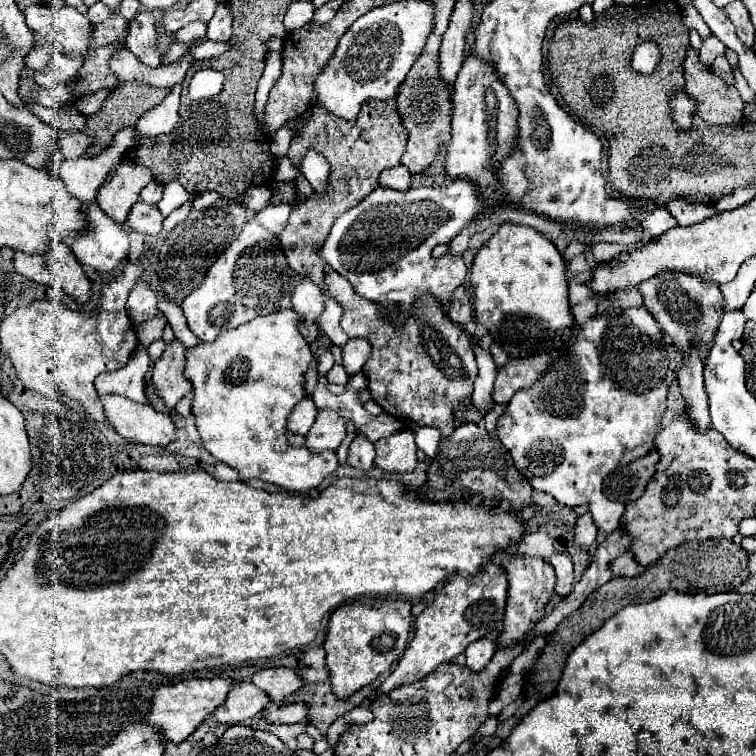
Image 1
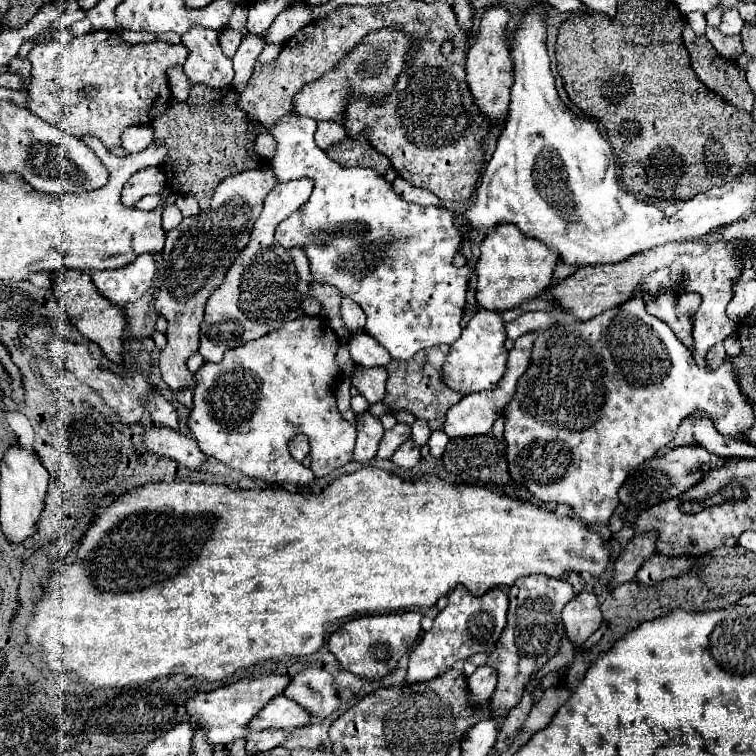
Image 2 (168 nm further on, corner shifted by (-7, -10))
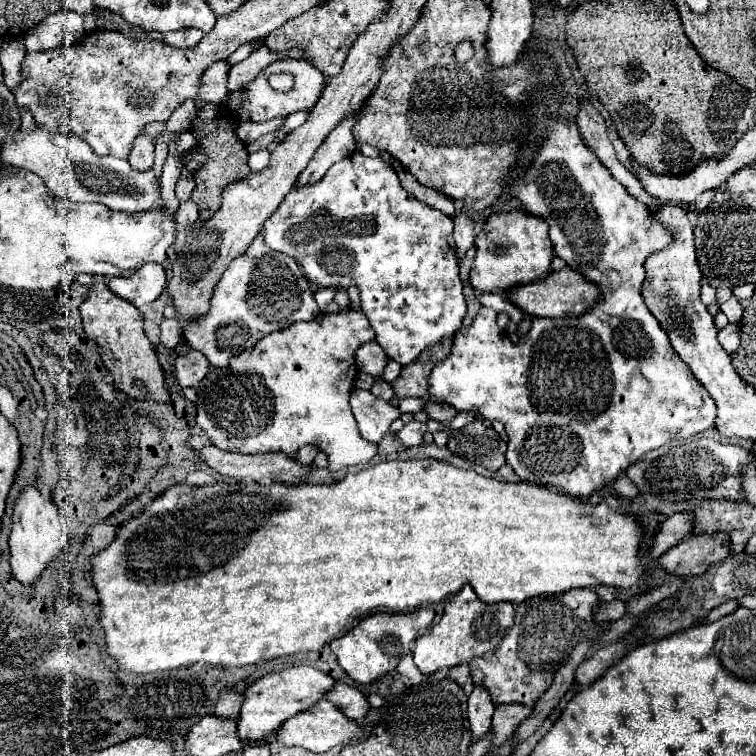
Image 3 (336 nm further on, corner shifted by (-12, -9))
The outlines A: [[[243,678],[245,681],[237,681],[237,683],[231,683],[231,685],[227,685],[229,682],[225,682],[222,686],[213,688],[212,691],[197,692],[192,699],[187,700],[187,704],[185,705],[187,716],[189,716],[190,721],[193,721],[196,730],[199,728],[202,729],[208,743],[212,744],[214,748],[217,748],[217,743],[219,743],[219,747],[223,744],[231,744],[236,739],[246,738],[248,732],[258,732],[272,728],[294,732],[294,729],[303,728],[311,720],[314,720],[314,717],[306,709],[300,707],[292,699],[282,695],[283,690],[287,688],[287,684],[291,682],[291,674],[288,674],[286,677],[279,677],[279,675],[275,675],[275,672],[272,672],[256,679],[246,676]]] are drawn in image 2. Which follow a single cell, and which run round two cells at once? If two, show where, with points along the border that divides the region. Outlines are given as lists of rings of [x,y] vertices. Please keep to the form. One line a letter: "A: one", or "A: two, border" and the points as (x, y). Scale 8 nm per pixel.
A: two, border (281, 694), (273, 696), (248, 721), (245, 727), (247, 732)

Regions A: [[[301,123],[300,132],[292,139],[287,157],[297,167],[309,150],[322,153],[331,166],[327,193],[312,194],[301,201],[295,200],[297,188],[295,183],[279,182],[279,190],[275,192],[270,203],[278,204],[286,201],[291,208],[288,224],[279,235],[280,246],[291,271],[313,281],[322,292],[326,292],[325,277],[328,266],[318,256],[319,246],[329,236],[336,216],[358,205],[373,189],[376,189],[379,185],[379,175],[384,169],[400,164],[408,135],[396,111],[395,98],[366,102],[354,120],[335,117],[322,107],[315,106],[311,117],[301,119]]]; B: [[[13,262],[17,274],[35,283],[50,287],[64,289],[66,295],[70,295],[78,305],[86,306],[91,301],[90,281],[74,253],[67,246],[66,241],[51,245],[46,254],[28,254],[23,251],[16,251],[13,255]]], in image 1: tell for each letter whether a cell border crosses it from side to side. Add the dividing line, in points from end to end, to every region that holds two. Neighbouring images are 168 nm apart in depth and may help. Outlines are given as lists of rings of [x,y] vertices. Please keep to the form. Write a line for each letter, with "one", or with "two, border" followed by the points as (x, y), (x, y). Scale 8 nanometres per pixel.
A: one
B: one

